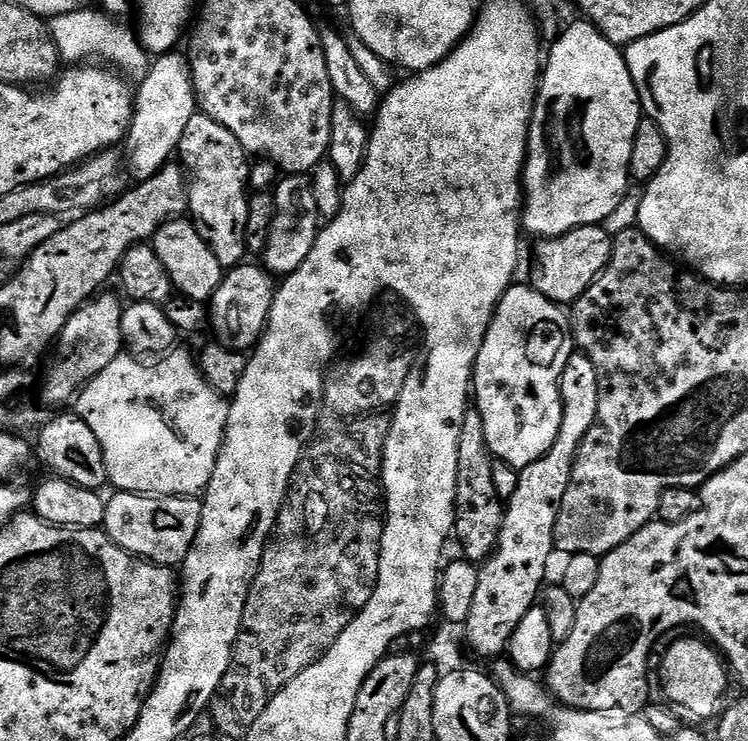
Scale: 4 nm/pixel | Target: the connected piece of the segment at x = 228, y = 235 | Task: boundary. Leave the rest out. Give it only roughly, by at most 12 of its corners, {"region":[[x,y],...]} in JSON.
{"region":[[190,118],[178,160],[188,207],[221,268],[248,252],[248,151]]}

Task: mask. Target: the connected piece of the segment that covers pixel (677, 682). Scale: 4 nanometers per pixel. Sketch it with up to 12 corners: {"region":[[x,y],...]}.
{"region":[[674,641],[660,680],[670,703],[717,715],[730,684],[721,653]]}

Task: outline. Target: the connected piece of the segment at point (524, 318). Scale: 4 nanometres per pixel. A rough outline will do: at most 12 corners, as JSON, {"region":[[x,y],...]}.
{"region":[[504,293],[472,370],[489,452],[522,470],[564,413],[565,309]]}

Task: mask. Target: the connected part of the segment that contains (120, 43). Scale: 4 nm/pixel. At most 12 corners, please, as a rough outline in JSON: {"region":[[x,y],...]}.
{"region":[[99,10],[51,17],[61,61],[145,67],[133,29]]}

